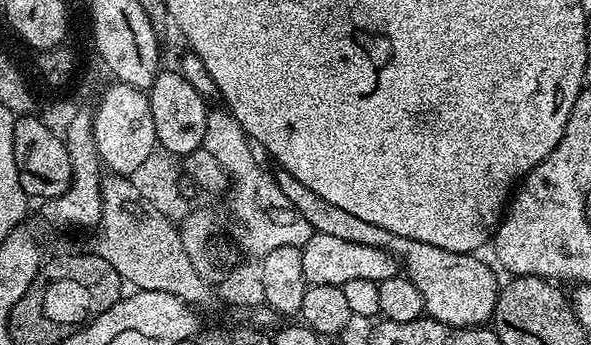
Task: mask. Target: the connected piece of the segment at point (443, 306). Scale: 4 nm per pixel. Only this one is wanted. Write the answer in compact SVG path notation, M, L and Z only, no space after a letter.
M278 168L273 171L276 185L286 195L291 205L298 210L300 218L308 223L313 233L331 235L346 242L359 243L362 246L374 246L393 256L401 266L403 273L418 287L422 296L427 317L431 320L450 325L452 328L481 327L493 319L500 281L495 272L482 260L471 253L442 250L430 243L417 242L391 234L372 222L365 222L338 206L331 205L324 198L298 182L288 171Z

